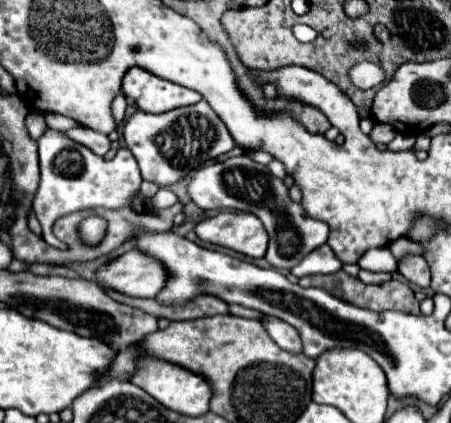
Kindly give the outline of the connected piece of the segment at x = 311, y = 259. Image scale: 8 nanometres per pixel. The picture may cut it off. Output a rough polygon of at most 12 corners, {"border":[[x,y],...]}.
{"border":[[324,244],[290,272],[298,278],[330,274],[342,262]]}

